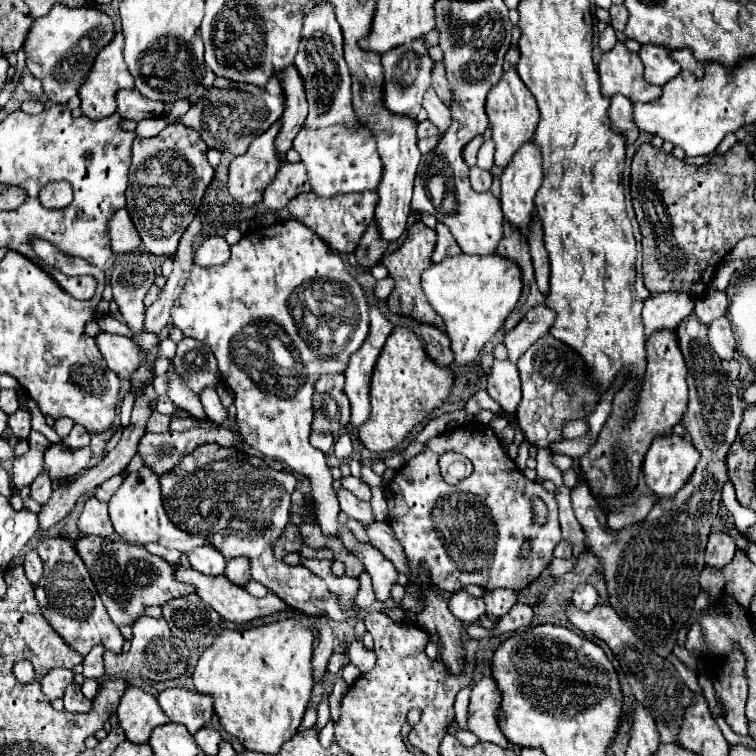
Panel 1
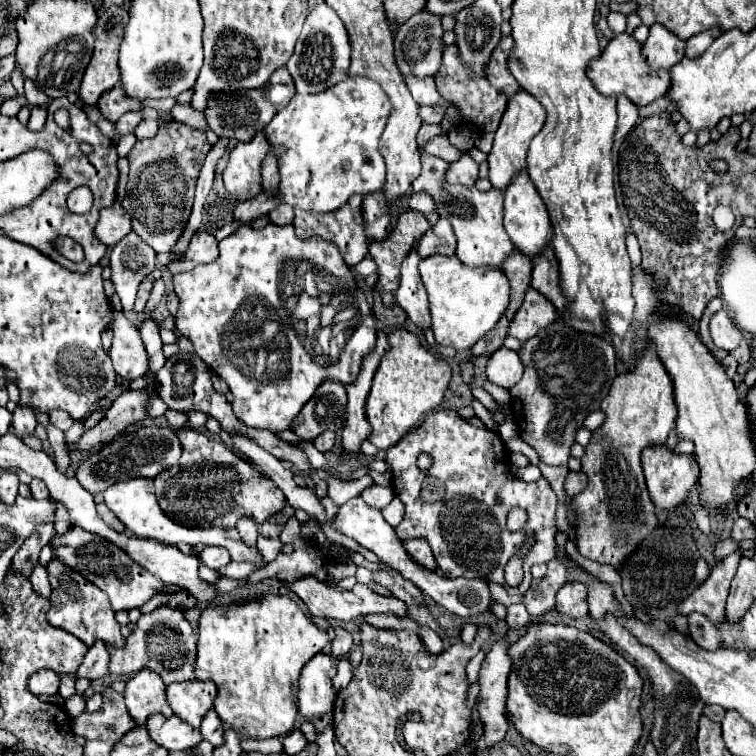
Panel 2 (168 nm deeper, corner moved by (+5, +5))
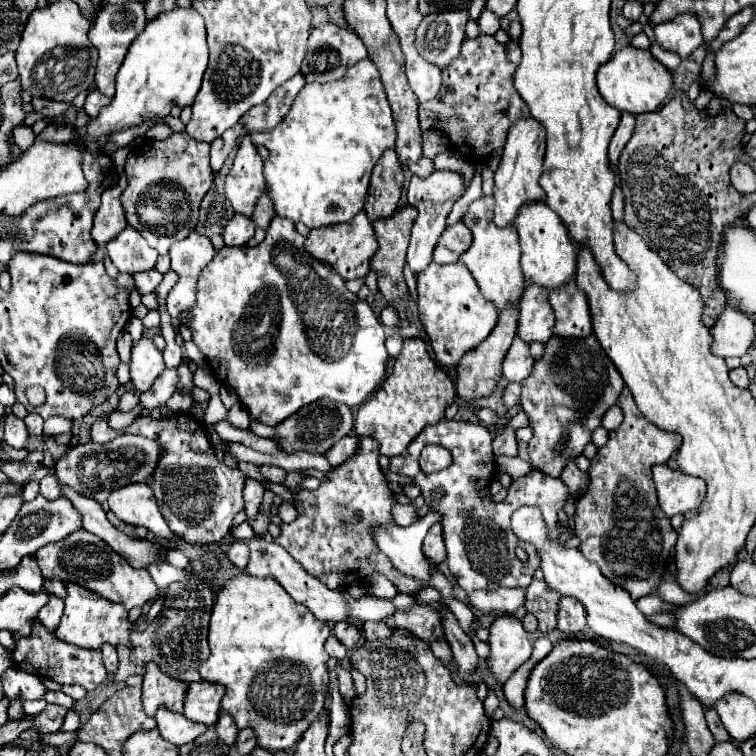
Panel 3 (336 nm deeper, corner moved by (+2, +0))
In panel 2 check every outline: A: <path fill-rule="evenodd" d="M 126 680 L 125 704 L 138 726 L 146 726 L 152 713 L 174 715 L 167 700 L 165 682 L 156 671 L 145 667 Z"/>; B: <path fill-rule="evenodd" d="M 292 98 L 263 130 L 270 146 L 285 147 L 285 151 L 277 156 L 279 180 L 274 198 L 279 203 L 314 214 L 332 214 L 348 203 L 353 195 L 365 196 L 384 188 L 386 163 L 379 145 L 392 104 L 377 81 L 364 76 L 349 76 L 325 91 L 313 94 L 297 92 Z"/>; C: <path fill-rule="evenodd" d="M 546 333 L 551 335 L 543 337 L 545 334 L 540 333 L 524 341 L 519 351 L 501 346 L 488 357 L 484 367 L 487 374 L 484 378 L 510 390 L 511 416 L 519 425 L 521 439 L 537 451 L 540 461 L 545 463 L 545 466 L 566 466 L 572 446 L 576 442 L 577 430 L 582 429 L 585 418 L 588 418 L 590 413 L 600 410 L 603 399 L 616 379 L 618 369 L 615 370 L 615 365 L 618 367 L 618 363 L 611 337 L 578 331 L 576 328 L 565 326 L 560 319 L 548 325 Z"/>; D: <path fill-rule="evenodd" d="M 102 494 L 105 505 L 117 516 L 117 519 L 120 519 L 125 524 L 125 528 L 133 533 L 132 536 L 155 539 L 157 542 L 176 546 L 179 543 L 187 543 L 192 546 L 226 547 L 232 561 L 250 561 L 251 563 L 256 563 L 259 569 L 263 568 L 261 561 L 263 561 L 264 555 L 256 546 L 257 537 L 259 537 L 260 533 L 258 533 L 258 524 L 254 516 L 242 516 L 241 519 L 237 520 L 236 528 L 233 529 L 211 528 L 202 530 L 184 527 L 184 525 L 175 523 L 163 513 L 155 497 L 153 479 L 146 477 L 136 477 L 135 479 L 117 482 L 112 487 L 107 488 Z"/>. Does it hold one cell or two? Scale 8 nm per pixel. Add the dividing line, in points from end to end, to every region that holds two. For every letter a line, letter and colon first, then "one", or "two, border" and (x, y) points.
A: one
B: one
C: two, border (518, 351), (523, 372), (520, 379), (510, 390)
D: two, border (236, 528), (238, 535), (247, 545), (255, 546)

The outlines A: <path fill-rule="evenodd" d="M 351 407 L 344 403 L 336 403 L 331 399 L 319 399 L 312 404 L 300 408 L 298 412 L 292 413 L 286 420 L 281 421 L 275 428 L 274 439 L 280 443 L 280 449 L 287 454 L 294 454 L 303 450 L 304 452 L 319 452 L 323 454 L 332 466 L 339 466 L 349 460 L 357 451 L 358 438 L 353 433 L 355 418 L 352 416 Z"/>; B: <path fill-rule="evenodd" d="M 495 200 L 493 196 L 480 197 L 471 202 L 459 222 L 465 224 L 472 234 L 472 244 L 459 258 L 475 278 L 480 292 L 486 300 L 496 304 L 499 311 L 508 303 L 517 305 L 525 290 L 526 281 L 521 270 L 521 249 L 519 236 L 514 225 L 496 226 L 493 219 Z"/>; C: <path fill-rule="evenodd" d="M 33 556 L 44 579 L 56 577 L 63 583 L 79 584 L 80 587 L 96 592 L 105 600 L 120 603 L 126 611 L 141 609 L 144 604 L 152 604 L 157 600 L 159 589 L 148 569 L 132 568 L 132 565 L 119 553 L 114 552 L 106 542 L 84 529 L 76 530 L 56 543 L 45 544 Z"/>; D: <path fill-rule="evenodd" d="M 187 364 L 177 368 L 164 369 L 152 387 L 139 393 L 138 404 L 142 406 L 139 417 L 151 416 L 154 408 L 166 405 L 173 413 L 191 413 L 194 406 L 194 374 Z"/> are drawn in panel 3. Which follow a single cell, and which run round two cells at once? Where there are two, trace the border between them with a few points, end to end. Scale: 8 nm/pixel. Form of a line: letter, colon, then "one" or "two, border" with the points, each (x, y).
A: two, border (352, 433), (345, 435), (334, 443), (324, 454)
B: one
C: one
D: two, border (177, 369), (178, 380), (166, 404)

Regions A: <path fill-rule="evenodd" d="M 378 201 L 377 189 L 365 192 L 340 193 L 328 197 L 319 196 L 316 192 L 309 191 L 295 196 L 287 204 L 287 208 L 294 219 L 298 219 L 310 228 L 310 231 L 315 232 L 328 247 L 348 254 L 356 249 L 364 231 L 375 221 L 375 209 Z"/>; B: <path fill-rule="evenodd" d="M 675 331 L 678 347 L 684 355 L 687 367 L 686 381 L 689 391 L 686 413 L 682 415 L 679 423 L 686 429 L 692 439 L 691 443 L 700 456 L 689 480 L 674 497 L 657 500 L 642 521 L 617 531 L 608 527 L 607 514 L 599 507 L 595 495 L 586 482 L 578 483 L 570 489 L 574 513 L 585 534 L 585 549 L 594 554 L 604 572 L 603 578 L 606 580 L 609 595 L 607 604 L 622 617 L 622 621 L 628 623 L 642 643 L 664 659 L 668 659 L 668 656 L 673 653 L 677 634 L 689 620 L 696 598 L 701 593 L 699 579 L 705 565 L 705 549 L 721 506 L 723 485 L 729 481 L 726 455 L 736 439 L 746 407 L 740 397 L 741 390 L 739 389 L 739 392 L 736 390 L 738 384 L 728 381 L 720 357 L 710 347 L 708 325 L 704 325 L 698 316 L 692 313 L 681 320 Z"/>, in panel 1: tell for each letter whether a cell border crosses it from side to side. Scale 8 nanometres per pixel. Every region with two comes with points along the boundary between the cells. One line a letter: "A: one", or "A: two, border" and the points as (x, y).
A: one
B: one

